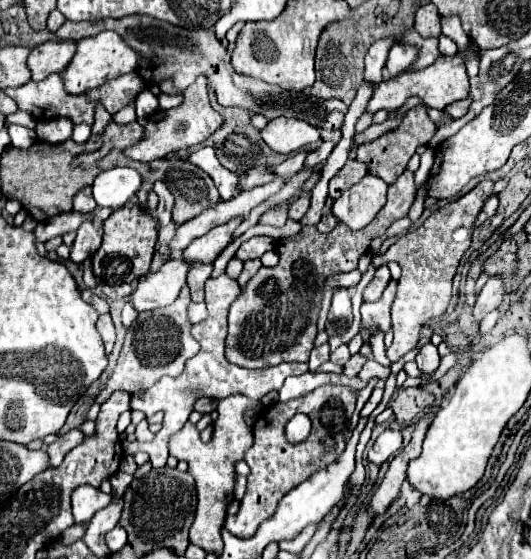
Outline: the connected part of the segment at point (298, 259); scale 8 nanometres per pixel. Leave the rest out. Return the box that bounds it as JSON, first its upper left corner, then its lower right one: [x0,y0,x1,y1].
[226,169,414,369]

